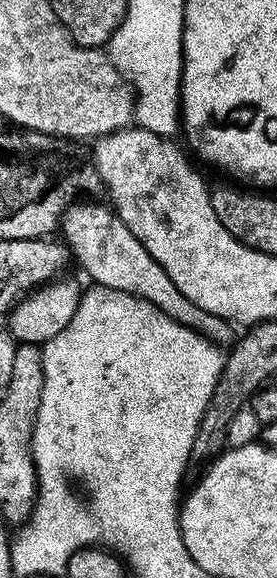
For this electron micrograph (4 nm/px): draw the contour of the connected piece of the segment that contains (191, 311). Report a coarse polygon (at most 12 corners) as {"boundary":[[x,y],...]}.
{"boundary":[[81,201],[63,242],[97,287],[137,295],[217,345],[222,317],[198,309],[111,206]]}

